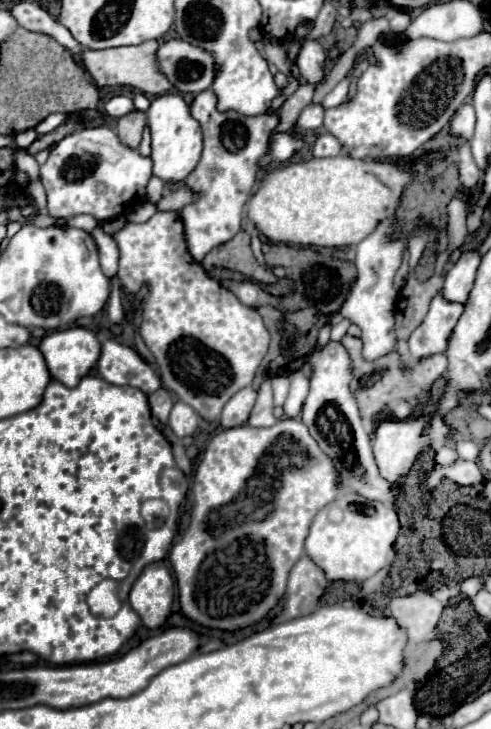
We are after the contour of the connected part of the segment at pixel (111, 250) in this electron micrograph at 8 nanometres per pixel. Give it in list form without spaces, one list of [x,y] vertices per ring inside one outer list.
[[[97,227],[93,233],[95,245],[99,249],[99,257],[101,257],[101,271],[113,279],[117,275],[117,261],[119,261],[119,249],[113,241],[113,237],[109,233],[105,233],[101,227]]]

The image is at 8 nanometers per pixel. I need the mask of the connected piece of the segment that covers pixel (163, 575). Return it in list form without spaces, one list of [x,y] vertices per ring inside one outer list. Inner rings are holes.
[[[163,563],[147,565],[129,593],[129,605],[137,611],[147,629],[159,629],[165,625],[173,599],[175,585]]]

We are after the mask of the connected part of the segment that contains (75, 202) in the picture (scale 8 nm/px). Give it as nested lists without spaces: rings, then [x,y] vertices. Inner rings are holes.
[[[85,127],[55,143],[39,169],[39,177],[47,191],[51,217],[69,219],[87,213],[105,223],[121,215],[127,217],[145,201],[145,187],[151,179],[151,159],[125,147],[109,127]]]

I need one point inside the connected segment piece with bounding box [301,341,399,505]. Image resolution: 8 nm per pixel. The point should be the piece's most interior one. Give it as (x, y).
(330, 412)

